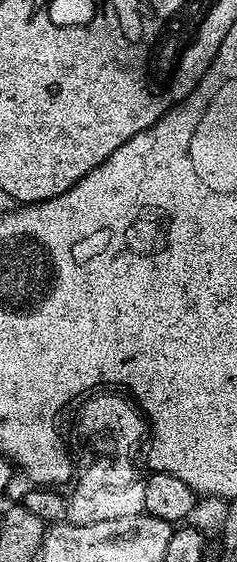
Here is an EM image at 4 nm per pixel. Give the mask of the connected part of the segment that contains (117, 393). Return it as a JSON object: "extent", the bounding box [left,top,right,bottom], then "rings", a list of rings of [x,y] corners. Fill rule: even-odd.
{"extent":[52,380,156,494],"rings":[[[93,380],[91,385],[76,389],[68,402],[52,414],[52,430],[60,438],[60,450],[68,458],[68,478],[56,478],[56,488],[73,494],[83,481],[86,468],[117,462],[120,454],[135,456],[140,450],[156,450],[156,422],[144,397],[122,380]]]}

